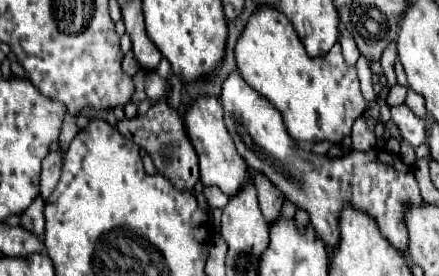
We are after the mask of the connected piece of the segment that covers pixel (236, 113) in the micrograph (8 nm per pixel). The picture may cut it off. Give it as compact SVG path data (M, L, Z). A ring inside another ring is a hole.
M231 72L223 82L221 106L225 112L225 126L235 142L239 156L253 172L265 174L275 186L281 188L287 200L297 208L303 208L311 216L319 238L327 246L339 242L339 214L345 204L353 204L359 210L369 212L381 228L381 234L397 250L407 248L407 228L403 222L405 204L421 204L421 192L413 176L413 168L407 166L401 156L393 156L383 148L371 148L367 152L349 152L341 158L315 156L305 152L285 130L283 118L269 100L263 100L253 88L245 84L239 72Z

